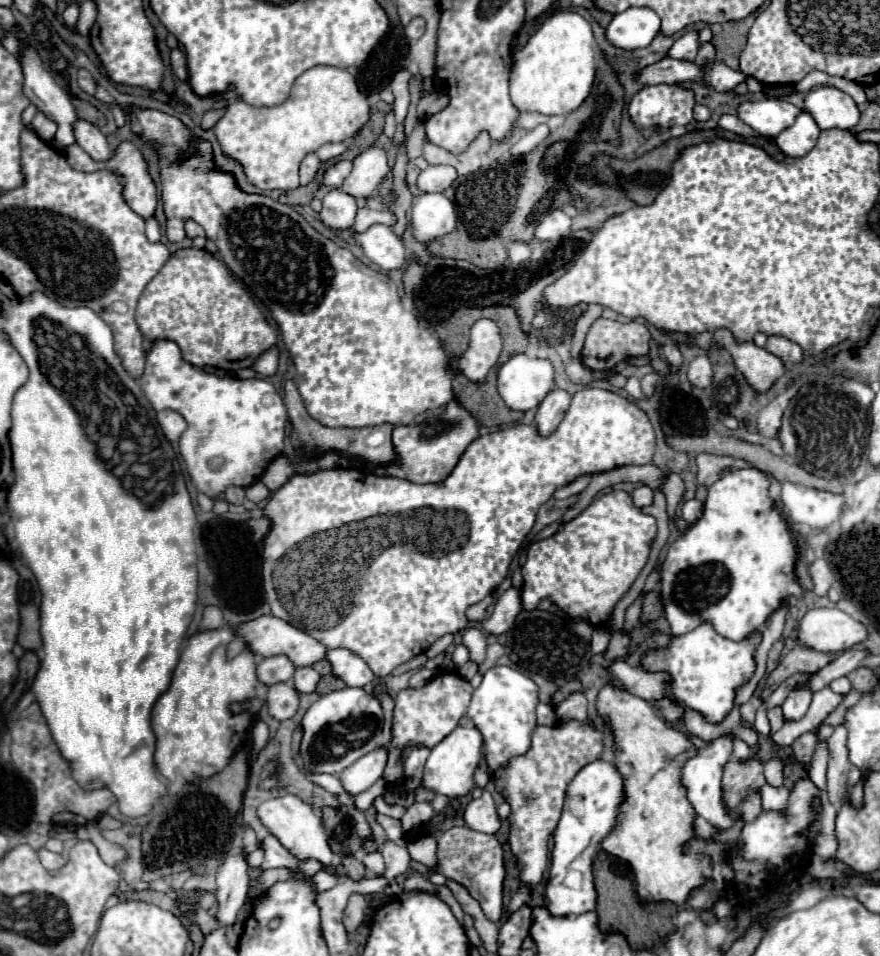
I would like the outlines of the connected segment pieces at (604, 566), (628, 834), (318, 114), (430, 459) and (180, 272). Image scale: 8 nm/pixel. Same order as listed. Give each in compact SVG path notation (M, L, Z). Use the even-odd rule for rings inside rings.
M615 490L597 498L575 520L563 524L557 530L557 534L553 534L547 540L535 542L529 548L527 562L523 564L523 580L525 580L521 590L523 608L535 610L543 598L551 598L569 616L581 616L593 626L605 626L617 600L623 598L627 588L635 582L641 568L645 566L655 536L657 536L655 518L643 514L631 502L631 496L627 492Z
M613 682L599 690L595 708L607 718L613 730L615 768L623 778L625 790L625 800L619 806L617 830L602 841L601 847L631 864L641 898L681 904L689 890L705 884L705 868L709 866L709 856L683 854L685 844L699 842L693 830L695 810L681 786L681 766L695 756L697 748L681 730L667 726L649 702L629 694Z
M315 66L295 80L291 96L283 104L257 108L235 100L213 130L223 154L241 164L249 184L261 190L291 190L299 186L299 162L303 156L327 142L351 138L369 120L370 105L378 100L377 93L361 92L347 70Z
M451 400L445 406L445 424L443 414L425 420L423 424L409 424L409 426L397 426L393 430L393 446L397 452L397 462L387 468L373 468L377 474L389 474L407 478L417 484L429 484L429 482L443 482L451 468L459 462L459 456L467 450L471 442L479 438L479 422L475 416L471 416L463 406L459 406L455 400ZM409 428L409 430L405 430Z
M177 250L159 274L145 286L137 304L141 334L155 340L171 340L191 366L213 366L227 372L249 368L277 342L277 330L269 326L251 294L233 278L223 262L205 250Z

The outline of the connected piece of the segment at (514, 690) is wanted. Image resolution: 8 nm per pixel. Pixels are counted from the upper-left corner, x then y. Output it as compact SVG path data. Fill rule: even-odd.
M493 666L483 674L483 682L473 692L467 716L483 736L483 756L487 772L507 768L509 760L521 756L531 746L531 732L537 728L535 708L539 704L537 684L509 666Z

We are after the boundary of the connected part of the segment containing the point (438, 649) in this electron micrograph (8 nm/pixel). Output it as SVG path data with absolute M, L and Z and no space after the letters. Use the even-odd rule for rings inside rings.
M439 638L425 654L427 654L427 658L435 658L435 656L439 656L439 654L443 654L447 648L449 648L449 644L453 642L453 638Z

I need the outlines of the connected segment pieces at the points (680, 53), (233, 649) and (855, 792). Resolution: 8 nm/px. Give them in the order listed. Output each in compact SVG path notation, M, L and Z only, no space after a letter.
M689 30L689 32L685 32L683 36L677 38L673 48L669 50L669 56L677 58L677 60L695 60L699 44L701 44L699 42L699 32Z
M261 616L253 622L247 622L247 624L241 624L237 628L237 636L235 640L229 644L229 658L237 656L241 650L251 650L253 654L261 654L261 656L275 656L275 654L285 654L289 656L289 660L297 666L297 668L303 668L303 666L313 666L321 660L327 658L327 646L323 646L319 640L315 640L313 636L301 632L299 628L293 628L291 624L287 624L285 620L279 620L275 616Z
M855 784L849 792L847 792L847 800L851 806L861 808L863 806L863 784Z

